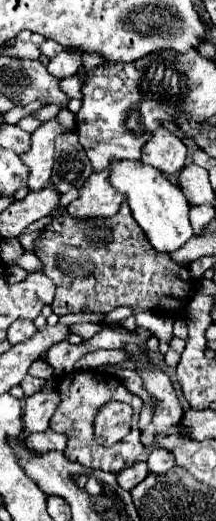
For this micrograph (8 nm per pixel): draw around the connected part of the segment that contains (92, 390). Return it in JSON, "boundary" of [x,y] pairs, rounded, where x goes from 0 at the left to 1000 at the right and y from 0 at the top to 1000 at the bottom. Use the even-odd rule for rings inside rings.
{"boundary":[[[329,712],[329,716],[273,724],[255,743],[264,743],[264,754],[282,758],[282,770],[273,770],[264,789],[236,800],[227,820],[245,827],[310,835],[319,846],[310,846],[301,873],[319,885],[366,889],[403,900],[477,900],[505,908],[551,908],[588,893],[616,893],[644,885],[644,877],[662,869],[662,850],[653,850],[653,827],[644,827],[634,812],[644,812],[644,793],[653,793],[662,770],[625,754],[606,754],[532,720],[458,716],[458,712]],[[505,770],[597,774],[616,781],[616,816],[606,816],[606,831],[569,846],[551,846],[514,858],[477,858],[440,846],[431,808],[440,808],[440,797],[458,793],[458,785],[477,777],[495,777]]]}

